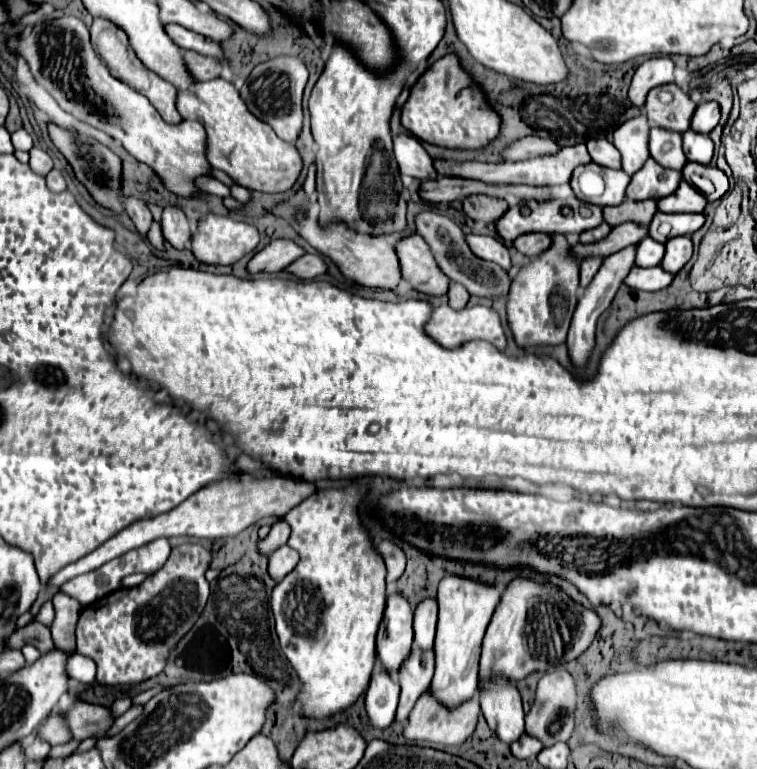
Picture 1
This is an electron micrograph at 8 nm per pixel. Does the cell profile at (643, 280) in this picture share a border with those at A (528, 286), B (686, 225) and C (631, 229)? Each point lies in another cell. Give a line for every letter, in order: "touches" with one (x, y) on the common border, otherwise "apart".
A: apart
B: apart
C: apart

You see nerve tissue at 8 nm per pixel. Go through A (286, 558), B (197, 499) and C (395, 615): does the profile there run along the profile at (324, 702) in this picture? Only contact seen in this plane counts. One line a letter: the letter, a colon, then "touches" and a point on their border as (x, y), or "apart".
A: touches (295, 566)
B: touches (297, 504)
C: touches (377, 631)

